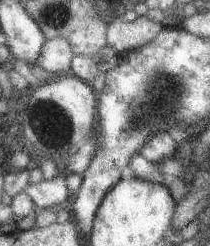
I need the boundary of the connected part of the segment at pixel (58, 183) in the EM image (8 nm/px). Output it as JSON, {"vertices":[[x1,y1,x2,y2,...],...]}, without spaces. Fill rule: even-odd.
{"vertices":[[62,173,34,184,28,183,23,192,27,193,38,209,53,209,66,206,66,199,72,192,68,191,65,177],[39,182,39,183,38,183]]}

